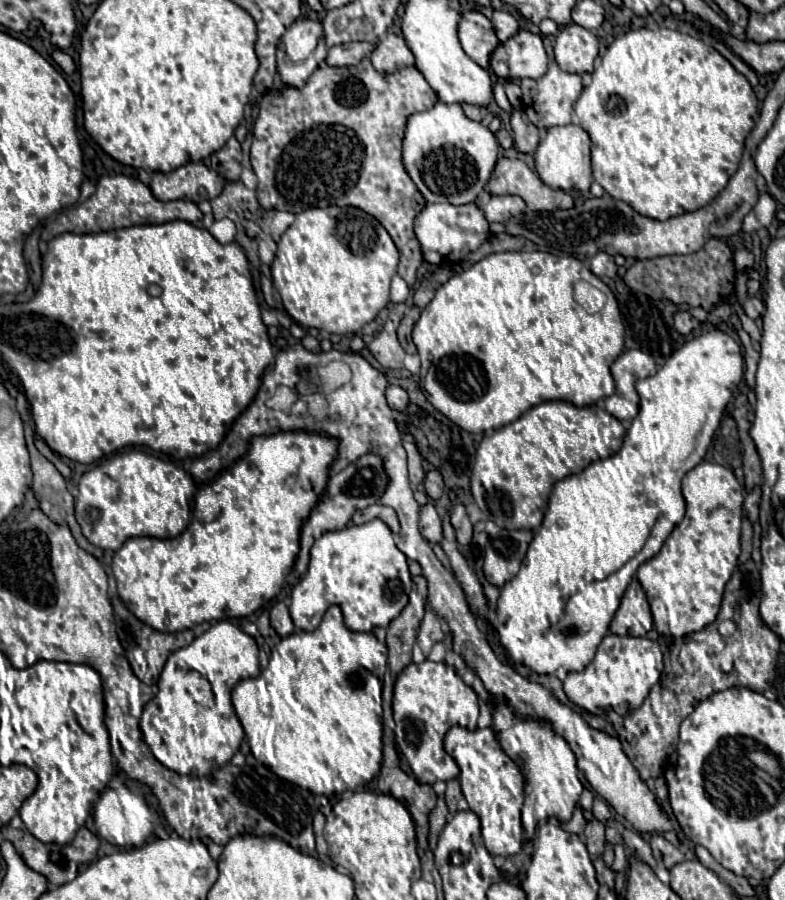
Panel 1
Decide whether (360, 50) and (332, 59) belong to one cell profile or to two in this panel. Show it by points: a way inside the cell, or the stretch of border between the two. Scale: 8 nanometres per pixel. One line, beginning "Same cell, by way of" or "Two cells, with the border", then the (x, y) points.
Same cell, by way of (346, 55)

